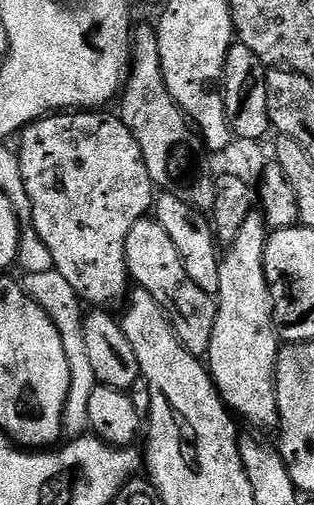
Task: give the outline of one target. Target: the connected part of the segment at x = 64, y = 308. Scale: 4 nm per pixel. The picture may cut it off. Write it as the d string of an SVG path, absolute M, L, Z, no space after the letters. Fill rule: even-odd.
M56 269L40 274L26 274L22 277L21 284L25 292L48 314L63 338L63 350L67 350L67 362L71 366L71 390L67 394L65 416L61 420L61 427L66 437L84 436L90 431L87 405L91 403L91 394L99 385L95 378L95 370L91 370L91 358L87 358L83 311L81 312L82 301L75 294L75 290L68 285L67 278L59 274Z

